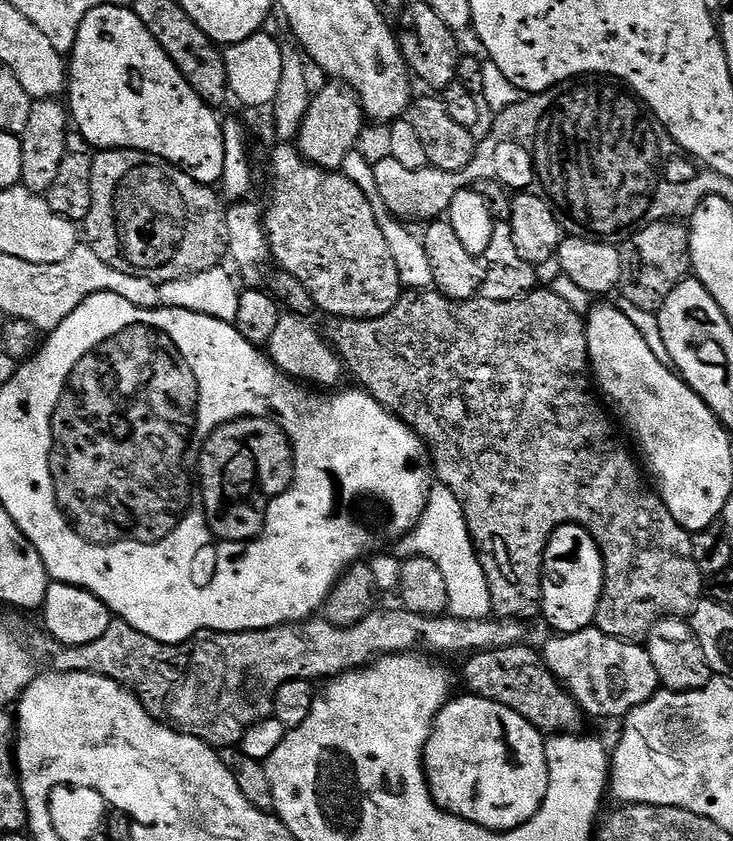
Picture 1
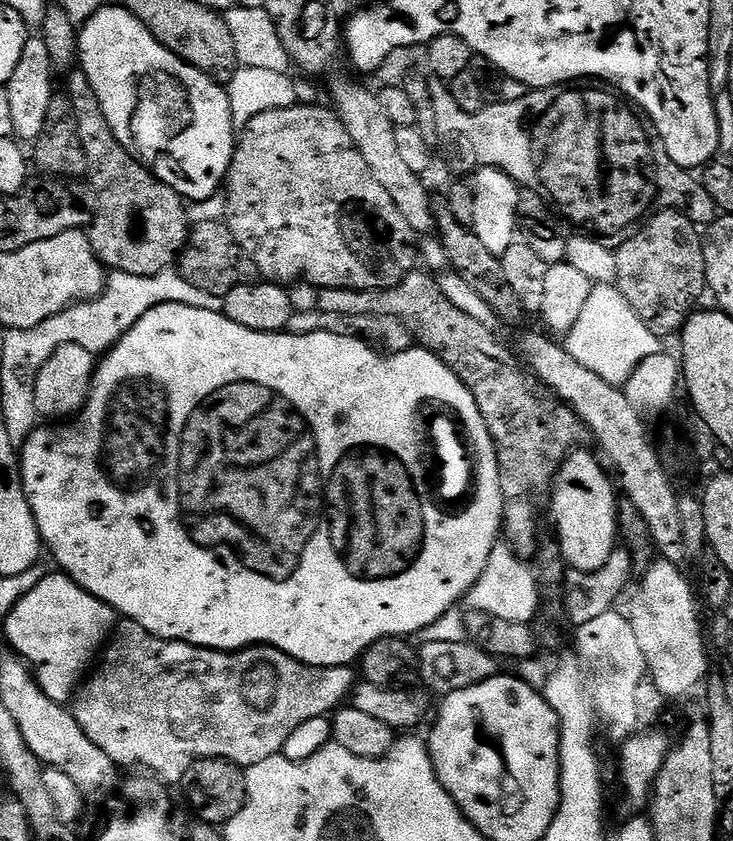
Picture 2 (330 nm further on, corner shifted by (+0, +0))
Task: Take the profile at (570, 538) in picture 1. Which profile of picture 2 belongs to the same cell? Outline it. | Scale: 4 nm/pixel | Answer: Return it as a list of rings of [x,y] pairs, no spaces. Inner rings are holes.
[[[573,450],[565,456],[553,479],[550,497],[552,520],[556,523],[554,536],[565,565],[574,570],[593,572],[605,564],[618,546],[618,492],[605,465],[584,451],[588,450]]]

